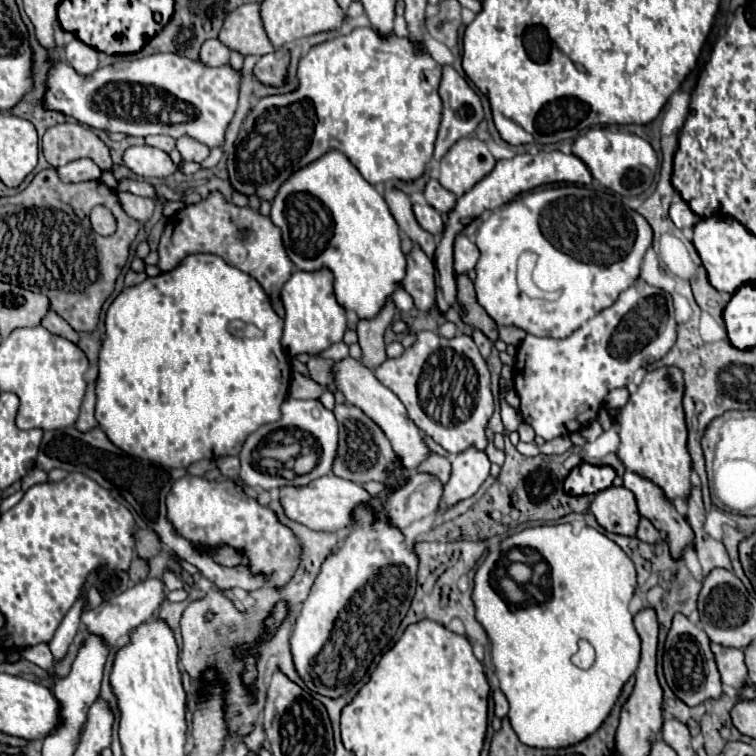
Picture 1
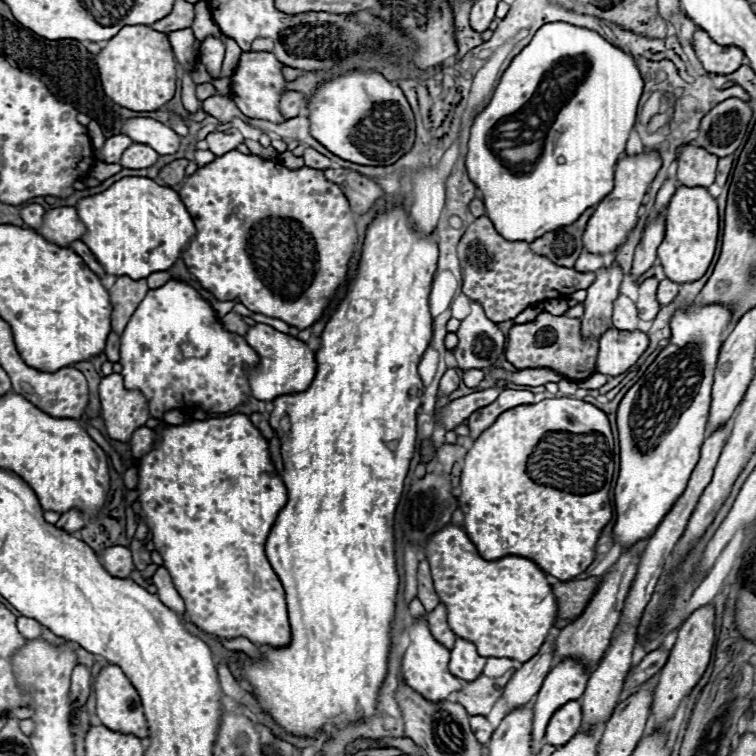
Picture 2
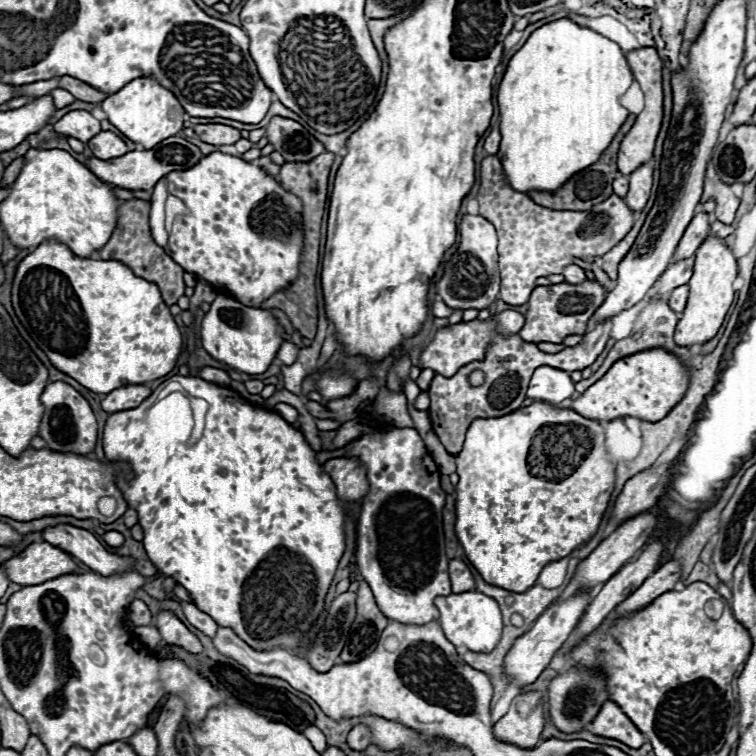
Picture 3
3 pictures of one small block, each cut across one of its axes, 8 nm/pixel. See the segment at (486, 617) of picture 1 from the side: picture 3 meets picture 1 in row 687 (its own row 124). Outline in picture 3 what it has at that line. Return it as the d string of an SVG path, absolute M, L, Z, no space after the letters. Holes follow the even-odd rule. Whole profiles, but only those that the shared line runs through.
M562 18L548 22L532 32L526 44L512 56L504 78L498 86L500 108L500 150L498 158L504 168L506 182L516 192L556 192L582 168L596 164L610 140L618 134L628 118L628 110L618 104L618 98L632 86L634 78L620 46L602 34L580 28L572 20Z

